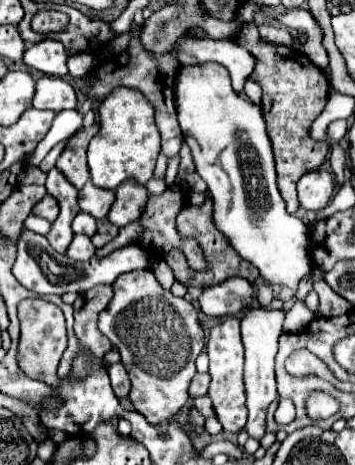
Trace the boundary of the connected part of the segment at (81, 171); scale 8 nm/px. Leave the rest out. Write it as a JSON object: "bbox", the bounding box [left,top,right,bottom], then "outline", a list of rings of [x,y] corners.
{"bbox":[58,122,98,188],"outline":[[[94,122],[88,128],[82,128],[76,136],[72,136],[66,142],[64,152],[58,158],[58,168],[64,172],[64,176],[68,176],[68,180],[72,180],[72,184],[76,188],[82,188],[88,182],[88,166],[86,166],[86,148],[90,138],[98,132],[98,122]]]}

